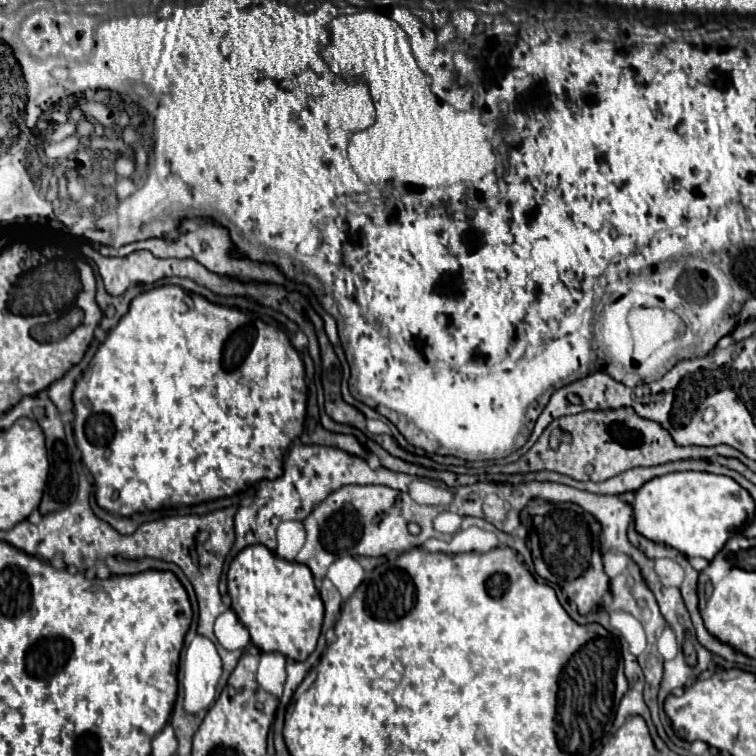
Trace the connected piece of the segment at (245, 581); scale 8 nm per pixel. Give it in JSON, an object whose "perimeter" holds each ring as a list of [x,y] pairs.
{"perimeter":[[[261,544],[243,548],[227,572],[231,610],[247,626],[251,642],[261,652],[279,652],[291,660],[305,660],[317,644],[323,624],[323,602],[307,566],[277,558]]]}

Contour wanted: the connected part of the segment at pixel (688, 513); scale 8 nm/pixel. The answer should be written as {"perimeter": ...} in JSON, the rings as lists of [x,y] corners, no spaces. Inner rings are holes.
{"perimeter":[[[671,472],[657,476],[635,490],[633,500],[633,522],[641,536],[705,560],[711,560],[729,536],[753,518],[753,512],[755,504],[747,490],[727,476],[707,472]]]}

